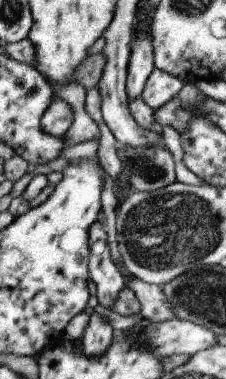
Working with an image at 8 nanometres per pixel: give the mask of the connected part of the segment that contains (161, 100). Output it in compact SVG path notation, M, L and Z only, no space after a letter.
M156 69L152 72L149 82L146 83L145 91L143 92L144 102L152 110L158 110L162 105L175 99L180 90L184 88L186 83L182 78L178 78L169 72L162 69Z

